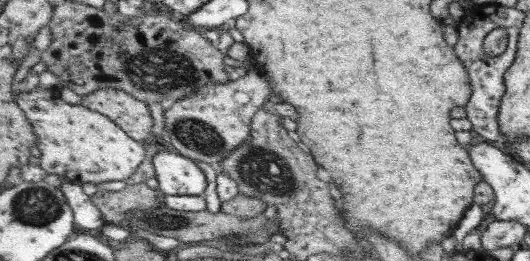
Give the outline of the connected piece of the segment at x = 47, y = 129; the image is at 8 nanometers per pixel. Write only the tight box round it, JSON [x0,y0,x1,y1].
[17,89,146,185]

